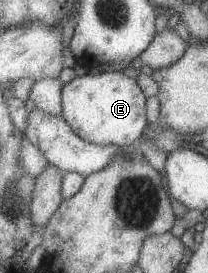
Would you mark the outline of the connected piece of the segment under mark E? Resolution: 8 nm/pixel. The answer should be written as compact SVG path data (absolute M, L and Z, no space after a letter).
M101 71L97 74L87 72L62 85L61 117L83 141L122 148L136 143L148 125L145 99L136 81L121 71Z

